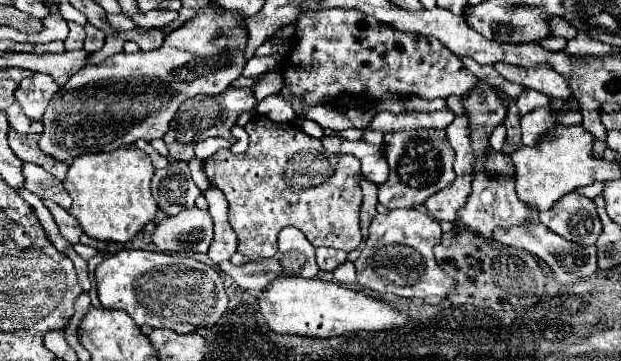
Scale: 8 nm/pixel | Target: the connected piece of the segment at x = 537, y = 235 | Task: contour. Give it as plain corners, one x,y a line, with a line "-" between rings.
530,207
532,211
532,219
528,223
522,225
514,225
508,229
494,229
494,241
502,243
502,245
510,245
516,249
524,249
532,255
536,255
540,261
544,261
546,265
550,265
554,279
560,283
568,283
568,281
578,281
584,277
590,277
596,273
598,265
596,265
596,247
584,247
572,241
566,241
564,237
560,237
558,233
550,231
546,225
540,223
538,219
538,209

